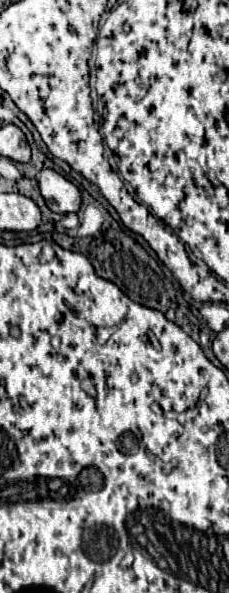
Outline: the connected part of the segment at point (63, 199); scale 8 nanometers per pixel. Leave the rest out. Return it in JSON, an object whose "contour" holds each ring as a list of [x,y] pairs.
{"contour":[[[43,169],[39,175],[39,189],[53,213],[77,213],[81,207],[79,189],[53,169]]]}

